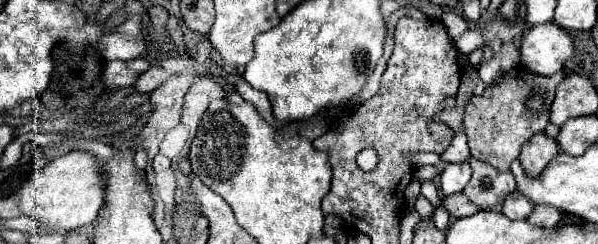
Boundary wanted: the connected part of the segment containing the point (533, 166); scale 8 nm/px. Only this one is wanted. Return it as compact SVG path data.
M537 133L531 141L523 145L519 161L529 177L537 177L547 167L547 163L553 161L557 153L559 149L557 149L555 139L545 137L545 133Z

